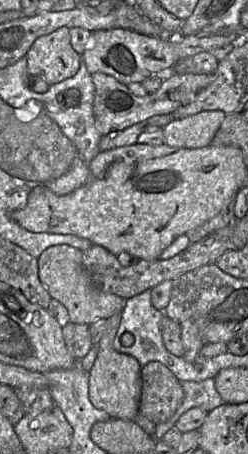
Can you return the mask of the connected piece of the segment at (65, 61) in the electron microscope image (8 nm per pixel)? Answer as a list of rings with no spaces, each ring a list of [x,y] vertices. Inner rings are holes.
[[[66,26],[37,38],[25,57],[29,74],[41,77],[50,86],[73,77],[81,64],[81,55],[71,46]]]

